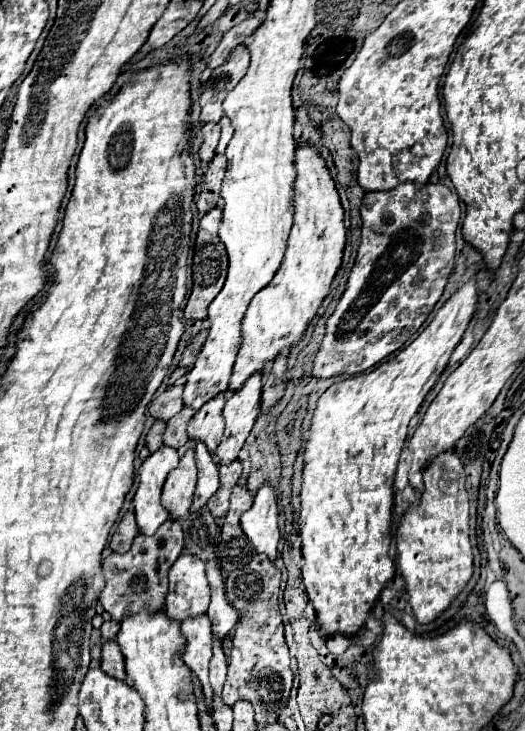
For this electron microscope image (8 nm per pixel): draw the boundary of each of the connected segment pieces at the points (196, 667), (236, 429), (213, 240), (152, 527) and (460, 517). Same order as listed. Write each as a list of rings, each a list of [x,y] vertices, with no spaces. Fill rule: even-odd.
[[[205,613],[195,615],[195,617],[187,617],[181,623],[181,631],[187,637],[183,661],[201,679],[205,701],[207,701],[207,705],[211,705],[211,685],[209,685],[209,661],[213,657],[211,621]]]
[[[261,375],[251,377],[245,383],[245,389],[229,395],[223,409],[225,433],[215,451],[221,465],[229,465],[237,461],[239,451],[245,439],[249,437],[251,427],[259,417],[259,411],[261,411],[259,401],[261,401]]]
[[[215,207],[211,209],[205,217],[201,217],[199,223],[199,233],[197,233],[197,241],[195,241],[195,257],[193,257],[193,291],[189,295],[187,307],[185,307],[185,319],[205,319],[207,317],[207,307],[209,303],[217,297],[217,293],[221,291],[225,277],[227,277],[227,253],[225,247],[219,245],[219,237],[217,237],[217,229],[221,223],[221,209]]]
[[[161,447],[147,457],[139,469],[139,487],[133,497],[137,525],[141,533],[153,535],[163,521],[169,519],[169,511],[161,505],[161,489],[167,473],[179,465],[179,453],[173,447]]]
[[[449,451],[425,469],[425,491],[419,505],[411,505],[397,529],[397,565],[407,583],[409,603],[421,625],[435,621],[465,589],[473,575],[469,541],[469,499],[459,457]]]

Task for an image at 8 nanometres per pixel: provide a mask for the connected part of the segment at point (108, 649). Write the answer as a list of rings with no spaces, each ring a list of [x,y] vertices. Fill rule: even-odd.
[[[107,641],[103,645],[103,657],[101,657],[101,669],[115,679],[125,679],[125,661],[119,645],[115,641]]]

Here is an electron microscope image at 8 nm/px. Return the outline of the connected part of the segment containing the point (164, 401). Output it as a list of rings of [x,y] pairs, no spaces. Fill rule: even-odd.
[[[171,385],[167,391],[163,391],[151,405],[149,405],[149,413],[155,419],[161,421],[169,421],[171,417],[175,417],[179,411],[183,409],[183,387]]]

